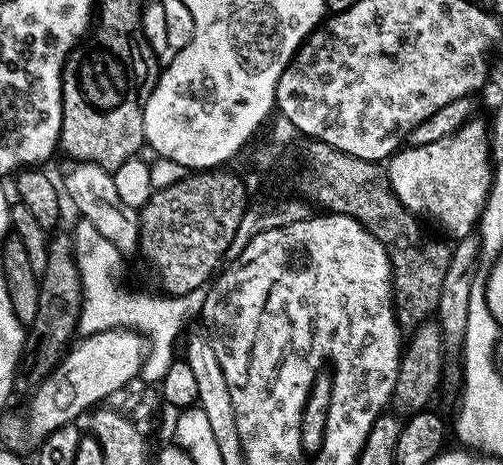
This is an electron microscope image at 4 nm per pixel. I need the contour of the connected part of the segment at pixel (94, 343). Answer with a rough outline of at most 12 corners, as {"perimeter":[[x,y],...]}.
{"perimeter":[[133,330],[80,337],[34,387],[28,436],[106,403],[140,377]]}

